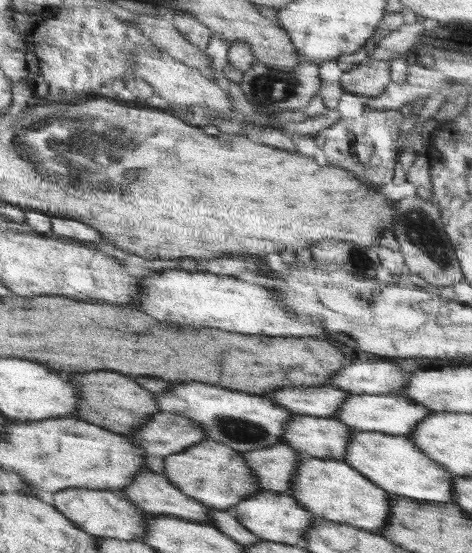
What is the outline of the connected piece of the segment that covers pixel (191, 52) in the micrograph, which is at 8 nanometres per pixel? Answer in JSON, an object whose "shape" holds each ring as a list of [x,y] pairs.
{"shape":[[[141,16],[131,22],[139,25],[139,29],[143,29],[143,33],[151,37],[163,52],[184,62],[187,66],[202,70],[210,77],[215,76],[213,59],[209,57],[207,50],[192,44],[171,18]]]}

